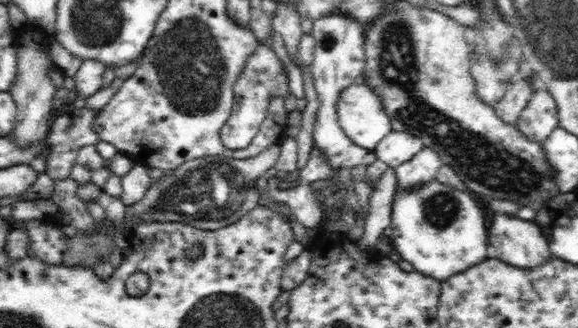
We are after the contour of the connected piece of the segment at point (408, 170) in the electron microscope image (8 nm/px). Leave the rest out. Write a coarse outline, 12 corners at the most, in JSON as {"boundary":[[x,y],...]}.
{"boundary":[[424,146],[396,166],[398,189],[414,189],[436,178],[443,165]]}

